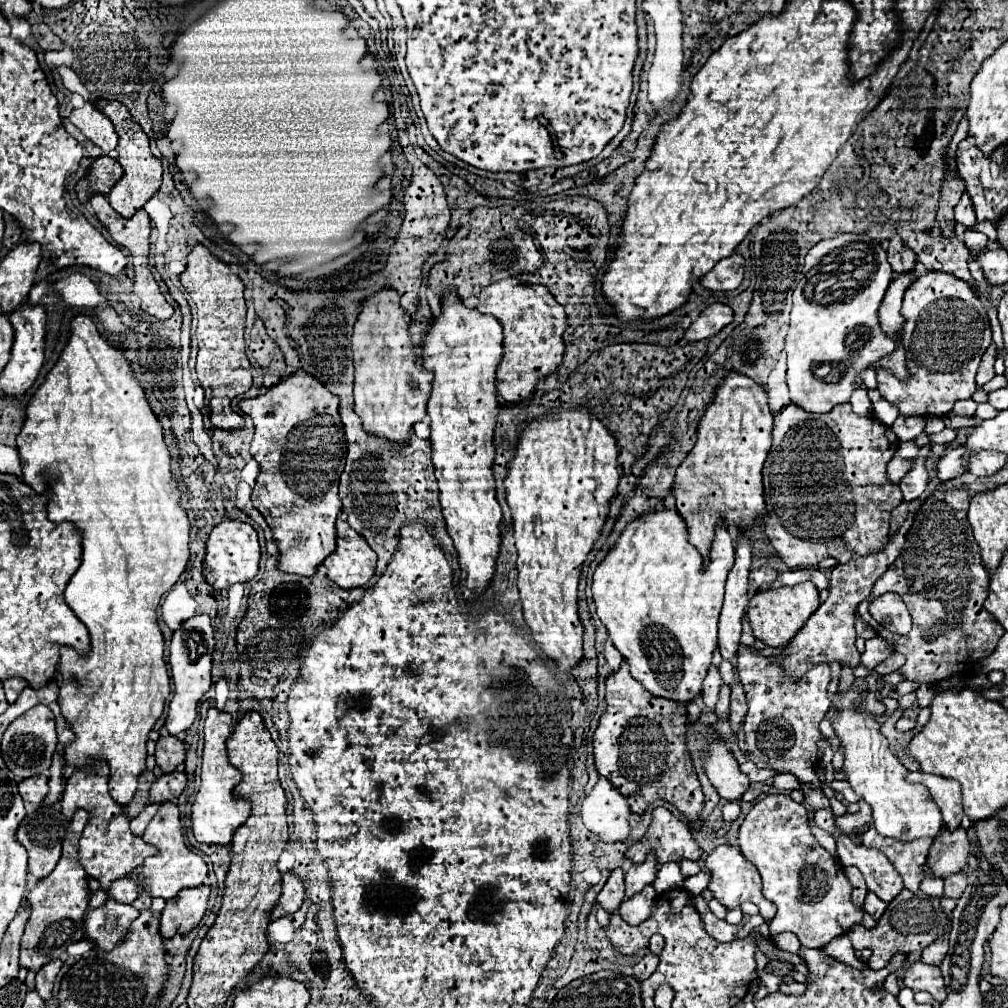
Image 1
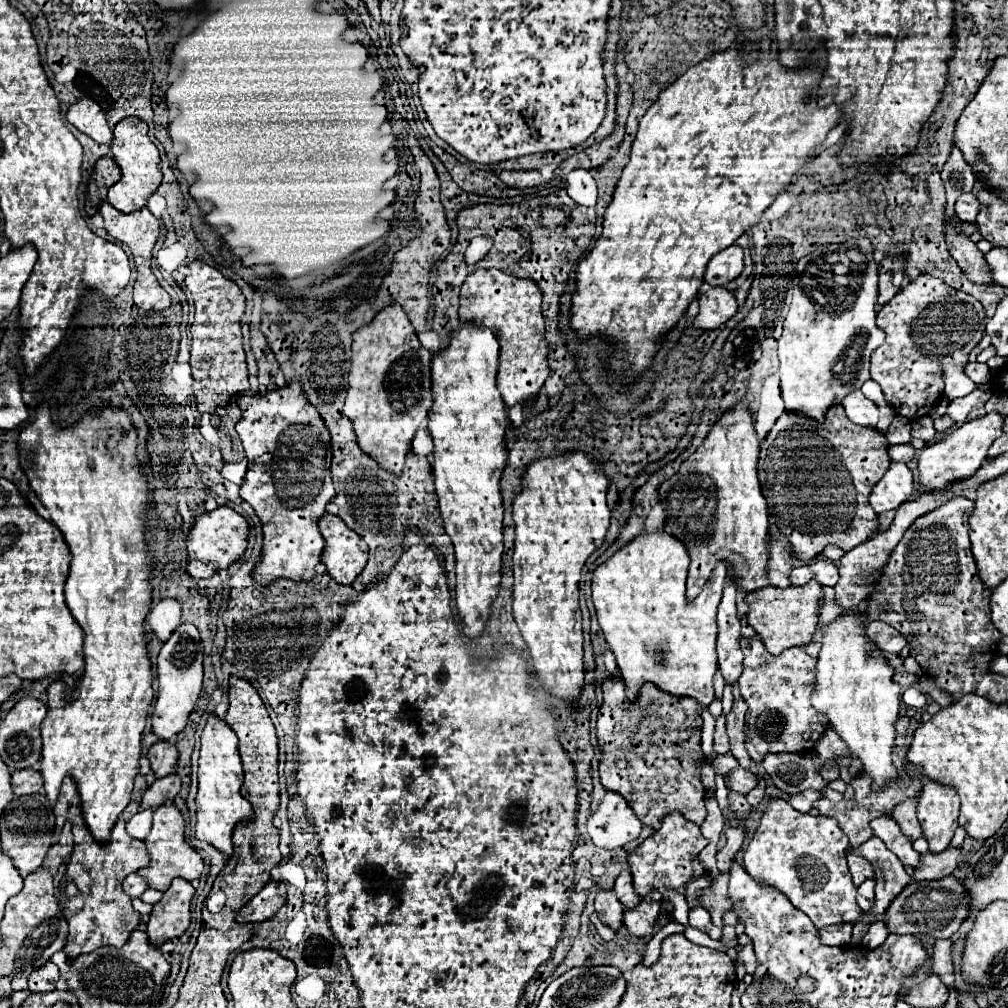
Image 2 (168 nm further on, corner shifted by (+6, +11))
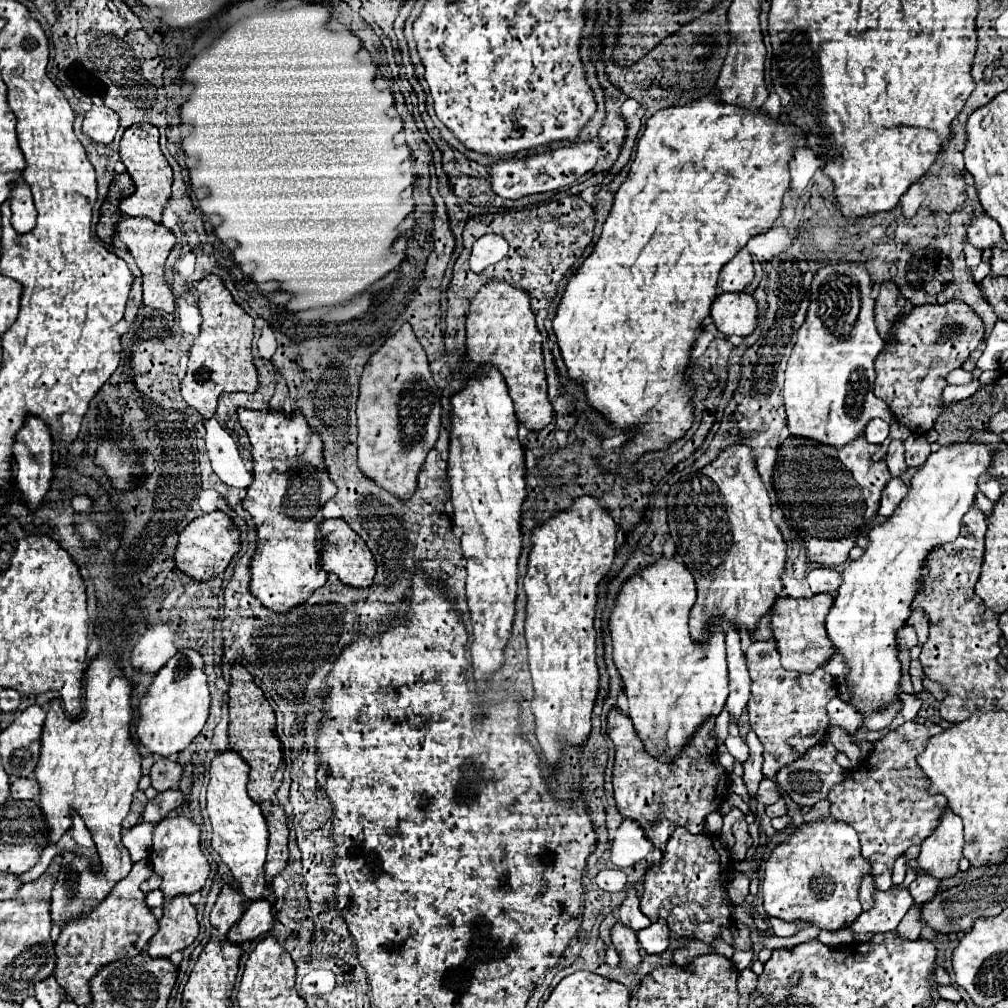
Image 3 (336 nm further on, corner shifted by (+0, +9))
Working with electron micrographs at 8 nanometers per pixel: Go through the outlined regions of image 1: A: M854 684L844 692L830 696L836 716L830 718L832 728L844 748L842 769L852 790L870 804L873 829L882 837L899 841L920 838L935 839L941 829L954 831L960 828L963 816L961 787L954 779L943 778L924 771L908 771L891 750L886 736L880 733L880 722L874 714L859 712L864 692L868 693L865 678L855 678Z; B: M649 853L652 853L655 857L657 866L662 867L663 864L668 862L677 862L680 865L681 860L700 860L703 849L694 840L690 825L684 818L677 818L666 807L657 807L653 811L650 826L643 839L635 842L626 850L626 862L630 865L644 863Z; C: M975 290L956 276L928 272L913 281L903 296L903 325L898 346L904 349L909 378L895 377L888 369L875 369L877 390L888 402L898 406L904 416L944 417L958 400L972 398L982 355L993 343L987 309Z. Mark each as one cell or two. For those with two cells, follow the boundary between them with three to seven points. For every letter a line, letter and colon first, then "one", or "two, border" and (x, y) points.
A: two, border (909, 773), (904, 777), (909, 782), (920, 783), (938, 808), (942, 827)
B: one
C: one

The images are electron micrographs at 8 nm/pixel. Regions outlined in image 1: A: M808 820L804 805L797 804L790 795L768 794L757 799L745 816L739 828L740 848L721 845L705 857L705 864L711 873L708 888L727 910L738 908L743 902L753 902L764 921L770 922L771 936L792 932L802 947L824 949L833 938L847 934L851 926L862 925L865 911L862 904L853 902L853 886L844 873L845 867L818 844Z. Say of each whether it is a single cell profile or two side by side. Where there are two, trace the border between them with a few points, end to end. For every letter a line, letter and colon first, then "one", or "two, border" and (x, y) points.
A: two, border (739, 848), (758, 872), (763, 895), (776, 907), (773, 918), (769, 921)

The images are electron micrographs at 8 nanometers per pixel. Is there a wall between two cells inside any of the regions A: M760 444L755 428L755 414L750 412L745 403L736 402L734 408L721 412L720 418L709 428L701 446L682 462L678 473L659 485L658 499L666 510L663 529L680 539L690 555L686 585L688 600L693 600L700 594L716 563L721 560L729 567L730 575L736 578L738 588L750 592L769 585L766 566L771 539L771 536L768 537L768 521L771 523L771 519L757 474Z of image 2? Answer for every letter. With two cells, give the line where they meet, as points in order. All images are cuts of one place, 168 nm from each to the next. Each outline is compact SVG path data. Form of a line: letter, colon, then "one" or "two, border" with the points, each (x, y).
A: one

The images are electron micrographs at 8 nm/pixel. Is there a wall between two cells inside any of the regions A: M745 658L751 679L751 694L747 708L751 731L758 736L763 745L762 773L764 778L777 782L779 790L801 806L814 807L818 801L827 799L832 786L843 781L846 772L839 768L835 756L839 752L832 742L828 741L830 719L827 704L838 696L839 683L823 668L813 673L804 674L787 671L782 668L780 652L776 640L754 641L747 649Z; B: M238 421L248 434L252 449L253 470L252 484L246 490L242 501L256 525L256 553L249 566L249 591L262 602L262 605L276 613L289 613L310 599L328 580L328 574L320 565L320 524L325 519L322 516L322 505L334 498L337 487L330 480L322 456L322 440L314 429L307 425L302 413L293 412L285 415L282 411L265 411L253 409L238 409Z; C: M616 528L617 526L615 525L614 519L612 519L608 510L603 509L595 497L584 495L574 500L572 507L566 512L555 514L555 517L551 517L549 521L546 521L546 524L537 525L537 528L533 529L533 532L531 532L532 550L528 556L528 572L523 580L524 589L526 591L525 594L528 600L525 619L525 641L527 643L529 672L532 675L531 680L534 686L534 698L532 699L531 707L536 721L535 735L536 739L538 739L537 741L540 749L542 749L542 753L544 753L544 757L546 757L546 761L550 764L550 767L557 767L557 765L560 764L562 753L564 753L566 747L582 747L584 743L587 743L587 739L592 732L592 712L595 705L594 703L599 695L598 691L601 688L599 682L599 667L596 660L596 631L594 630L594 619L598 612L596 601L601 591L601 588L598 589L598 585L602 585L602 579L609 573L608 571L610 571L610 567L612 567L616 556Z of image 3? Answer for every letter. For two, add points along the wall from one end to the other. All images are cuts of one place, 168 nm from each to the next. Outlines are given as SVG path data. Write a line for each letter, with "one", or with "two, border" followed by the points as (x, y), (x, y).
A: two, border (827, 741), (818, 742), (803, 755), (787, 764), (776, 775), (775, 779)
B: one
C: one

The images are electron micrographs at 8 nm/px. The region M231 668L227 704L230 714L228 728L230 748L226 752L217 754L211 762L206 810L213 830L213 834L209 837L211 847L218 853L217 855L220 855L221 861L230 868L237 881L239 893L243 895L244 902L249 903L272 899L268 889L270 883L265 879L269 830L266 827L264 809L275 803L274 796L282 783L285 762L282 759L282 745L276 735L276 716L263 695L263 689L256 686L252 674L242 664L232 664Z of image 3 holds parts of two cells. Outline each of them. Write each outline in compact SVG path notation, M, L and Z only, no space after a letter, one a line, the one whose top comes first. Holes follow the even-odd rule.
M232 664L231 668L227 704L230 714L229 749L235 751L249 766L248 796L261 809L267 809L275 803L274 796L280 788L285 769L282 745L276 735L276 716L263 695L263 689L256 686L252 674L242 664Z
M228 748L226 752L215 756L209 771L206 810L213 830L209 837L211 847L232 871L244 902L270 900L270 883L265 879L269 830L266 827L264 809L252 801L247 793L249 766L242 757Z

